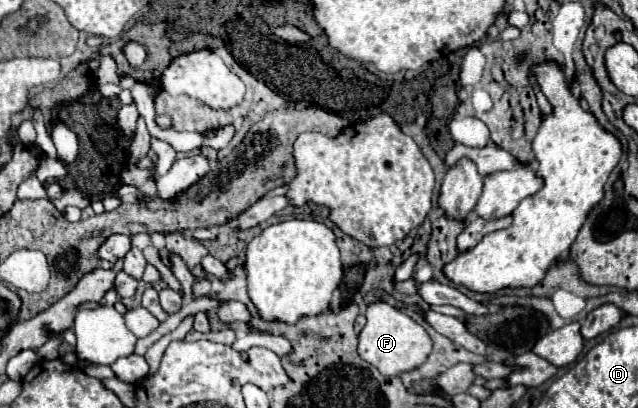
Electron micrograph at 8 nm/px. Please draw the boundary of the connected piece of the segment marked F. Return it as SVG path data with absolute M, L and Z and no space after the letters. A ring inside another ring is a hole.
M386 302L370 304L366 310L366 320L366 326L358 334L358 354L362 360L376 366L382 376L392 378L420 368L432 352L432 340L426 334L426 330L420 324L416 324L410 316L406 316L402 310Z

